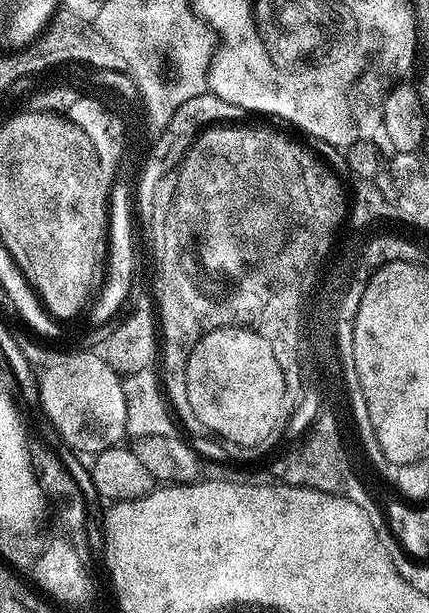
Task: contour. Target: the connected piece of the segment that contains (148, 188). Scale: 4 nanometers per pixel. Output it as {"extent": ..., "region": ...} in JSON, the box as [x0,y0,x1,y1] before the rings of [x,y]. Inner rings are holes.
{"extent":[137,91,245,205],"region":[[[210,91],[196,95],[193,99],[186,100],[177,111],[173,111],[173,117],[169,119],[167,129],[160,139],[153,146],[145,158],[145,164],[142,166],[142,172],[139,178],[142,180],[142,186],[137,190],[137,201],[147,205],[151,200],[156,200],[159,186],[162,186],[168,174],[187,156],[187,150],[195,144],[199,137],[208,127],[218,126],[220,123],[235,123],[243,117],[245,110],[237,107],[237,103],[229,103],[221,99],[221,95]],[[175,165],[175,167],[174,167]]]}

